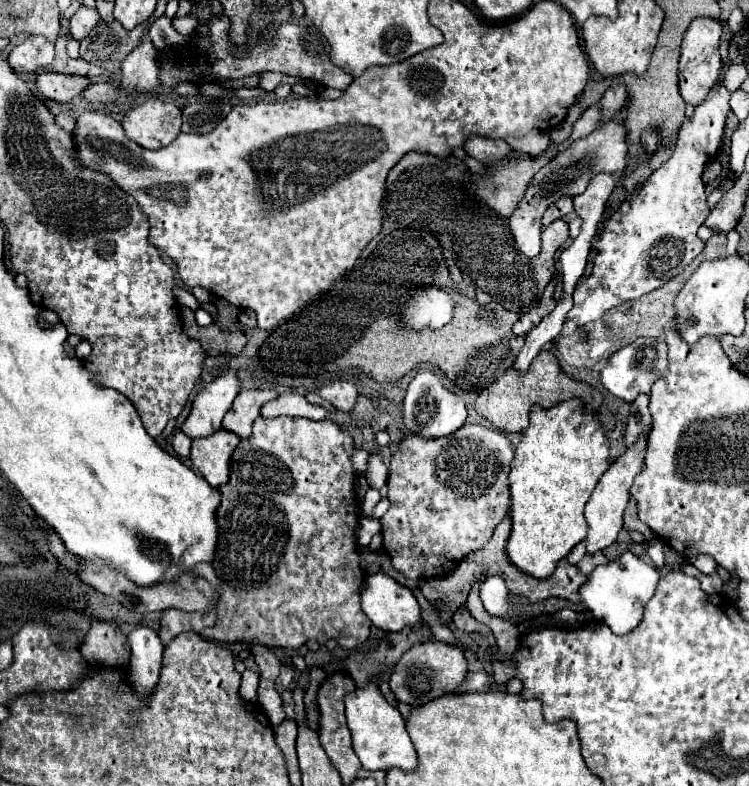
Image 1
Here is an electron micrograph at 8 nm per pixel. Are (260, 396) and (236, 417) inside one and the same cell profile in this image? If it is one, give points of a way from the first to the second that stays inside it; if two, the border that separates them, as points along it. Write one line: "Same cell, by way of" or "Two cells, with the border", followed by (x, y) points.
Same cell, by way of (250, 396)

